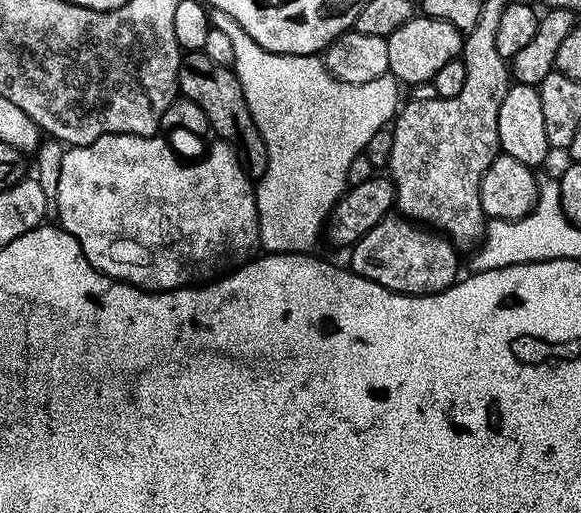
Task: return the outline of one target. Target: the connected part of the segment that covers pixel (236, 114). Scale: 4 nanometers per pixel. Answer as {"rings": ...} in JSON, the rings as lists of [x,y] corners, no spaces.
{"rings":[[[204,51],[185,52],[181,65],[177,68],[177,87],[184,99],[195,102],[203,114],[207,114],[212,135],[221,137],[222,141],[234,142],[239,166],[249,175],[250,180],[260,181],[267,170],[267,146],[263,142],[263,134],[259,134],[259,126],[251,118],[251,110],[245,101],[243,86],[239,86],[239,78],[232,67],[219,65],[205,56]]]}

